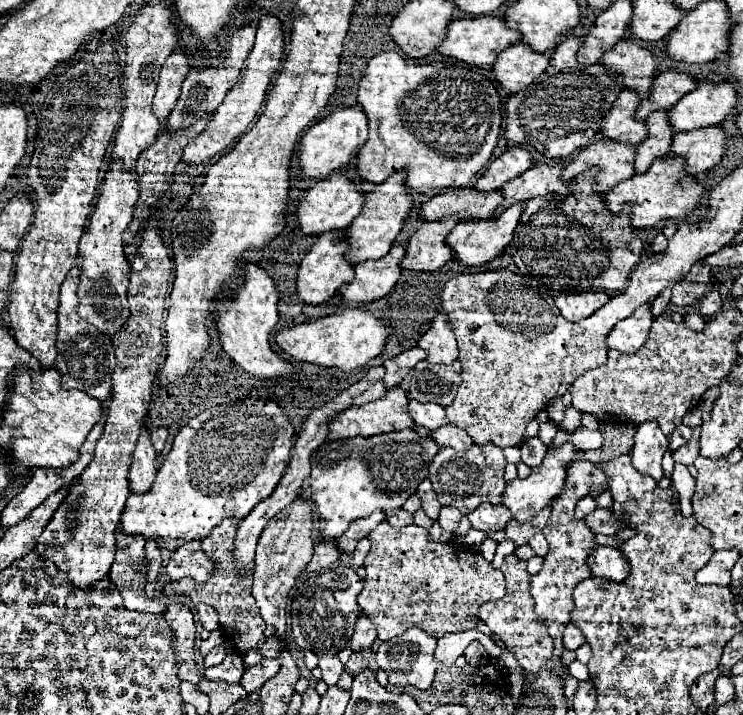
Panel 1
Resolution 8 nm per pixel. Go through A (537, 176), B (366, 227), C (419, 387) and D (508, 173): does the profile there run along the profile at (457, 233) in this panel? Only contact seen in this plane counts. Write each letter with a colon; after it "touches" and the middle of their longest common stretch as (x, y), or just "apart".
A: touches (506, 208)
B: apart
C: apart
D: apart

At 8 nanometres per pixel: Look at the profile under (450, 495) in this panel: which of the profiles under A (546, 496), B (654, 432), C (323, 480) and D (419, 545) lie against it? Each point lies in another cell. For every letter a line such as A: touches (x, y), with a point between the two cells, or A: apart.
A: touches (503, 493)
B: apart
C: touches (431, 460)
D: apart

